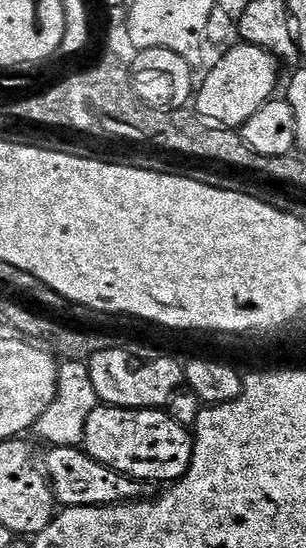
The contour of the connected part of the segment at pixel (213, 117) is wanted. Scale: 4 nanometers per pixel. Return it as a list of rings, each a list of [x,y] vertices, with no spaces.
[[[244,43],[234,44],[222,53],[225,54],[210,67],[209,74],[202,81],[200,78],[195,93],[195,112],[214,125],[240,130],[263,103],[274,100],[279,62],[267,50]]]

